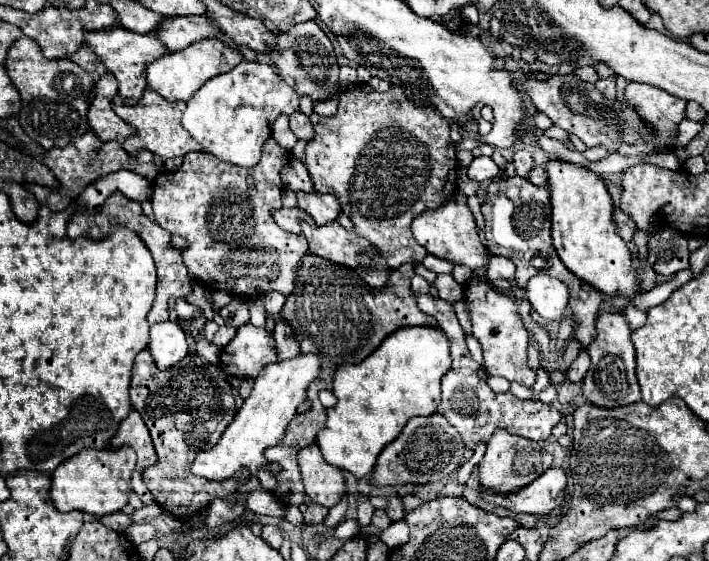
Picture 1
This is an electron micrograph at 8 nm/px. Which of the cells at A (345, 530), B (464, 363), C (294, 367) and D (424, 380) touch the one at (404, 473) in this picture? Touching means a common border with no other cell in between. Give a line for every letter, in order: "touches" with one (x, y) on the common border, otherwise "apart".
A: apart
B: touches (453, 426)
C: apart
D: touches (395, 438)

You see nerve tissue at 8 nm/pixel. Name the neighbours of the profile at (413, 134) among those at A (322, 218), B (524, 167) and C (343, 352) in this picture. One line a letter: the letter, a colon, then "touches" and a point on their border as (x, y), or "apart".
A: touches (333, 196)
B: apart
C: touches (404, 264)

